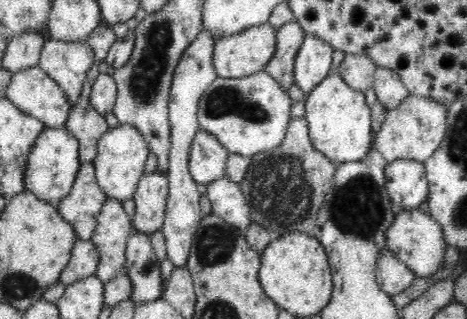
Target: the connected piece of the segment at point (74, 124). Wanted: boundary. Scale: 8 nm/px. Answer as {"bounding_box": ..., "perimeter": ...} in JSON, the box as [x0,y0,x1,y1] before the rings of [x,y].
{"bounding_box":[65,106,109,162],"perimeter":[[[72,106],[66,118],[65,128],[79,143],[79,162],[92,162],[97,154],[98,140],[109,128],[104,116],[92,107]]]}

